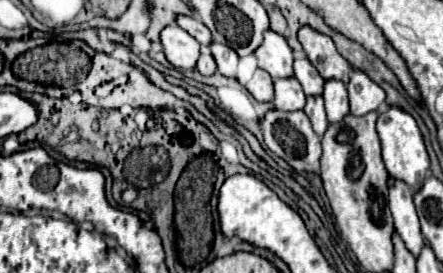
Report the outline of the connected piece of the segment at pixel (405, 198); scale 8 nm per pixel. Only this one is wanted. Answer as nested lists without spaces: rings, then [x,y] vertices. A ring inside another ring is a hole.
[[[390,179],[390,195],[388,195],[388,205],[394,217],[396,233],[402,237],[406,249],[418,257],[420,251],[424,249],[424,237],[420,233],[420,221],[416,215],[416,207],[412,201],[412,191],[406,187],[406,183],[398,183],[396,179]]]

